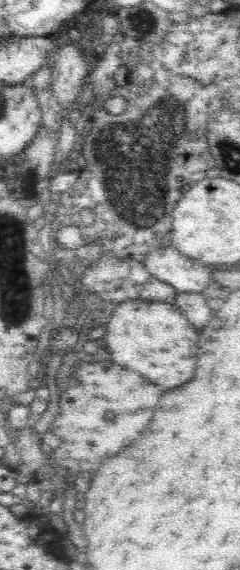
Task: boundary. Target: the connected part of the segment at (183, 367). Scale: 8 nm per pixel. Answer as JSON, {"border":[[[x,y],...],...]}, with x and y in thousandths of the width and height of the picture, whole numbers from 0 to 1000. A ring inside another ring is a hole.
{"border":[[[642,525],[508,528],[483,537],[438,572],[442,582],[413,604],[413,611],[425,611],[417,625],[467,625],[475,639],[542,646],[542,649],[592,656],[600,663],[617,663],[625,670],[642,670],[658,677],[692,677],[692,681],[775,674],[800,663],[808,642],[817,642],[817,618],[825,618],[825,589],[817,589],[808,575],[783,568],[783,561],[717,532]]]}

